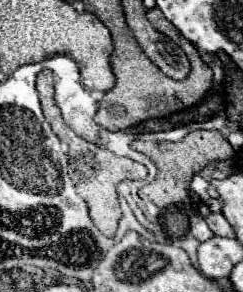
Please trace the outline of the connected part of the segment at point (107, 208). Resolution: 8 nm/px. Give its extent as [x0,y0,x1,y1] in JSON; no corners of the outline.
[36,69,144,237]

